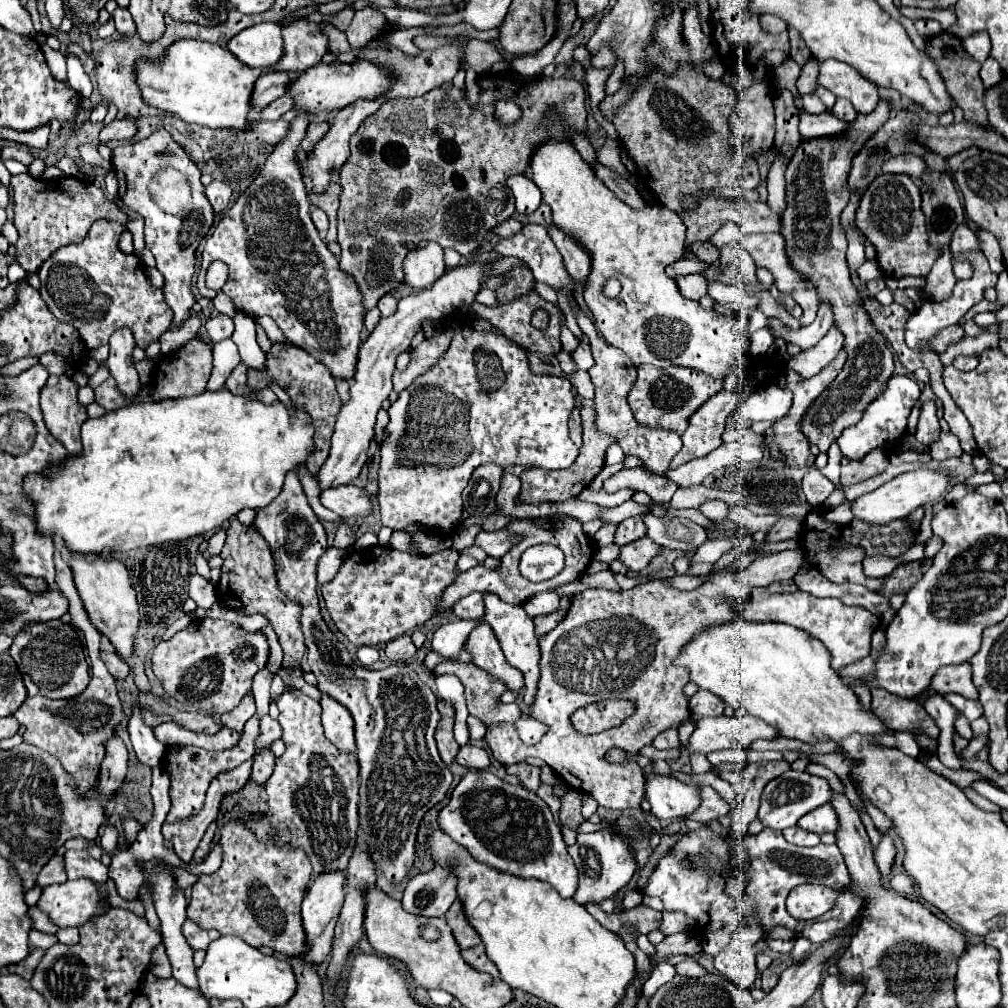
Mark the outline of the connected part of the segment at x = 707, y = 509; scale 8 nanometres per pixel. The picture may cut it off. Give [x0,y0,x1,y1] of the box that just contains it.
[699,499,728,520]

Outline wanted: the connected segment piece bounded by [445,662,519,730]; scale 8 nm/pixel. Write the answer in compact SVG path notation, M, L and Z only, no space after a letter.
M445 664L447 672L457 674L465 686L465 700L469 714L477 716L487 730L497 724L513 724L519 712L507 712L504 709L519 709L516 703L499 704L497 698L505 692L503 684L497 682L493 676L487 676L475 664Z

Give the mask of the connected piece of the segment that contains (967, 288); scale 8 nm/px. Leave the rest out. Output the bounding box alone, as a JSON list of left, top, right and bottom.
[905,250,999,350]

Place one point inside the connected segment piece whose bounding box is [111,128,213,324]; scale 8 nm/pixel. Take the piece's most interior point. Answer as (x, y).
(156, 178)

